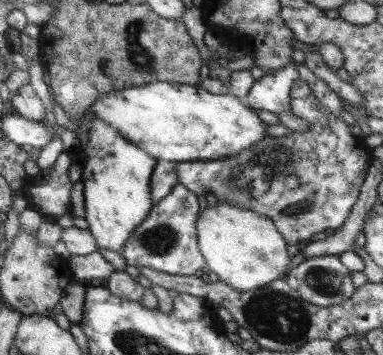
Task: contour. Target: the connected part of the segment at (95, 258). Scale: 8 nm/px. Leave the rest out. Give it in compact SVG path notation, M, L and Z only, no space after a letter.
M94 251L86 255L70 255L66 260L71 272L71 278L78 283L83 279L98 278L100 281L112 274L114 269L100 253Z

